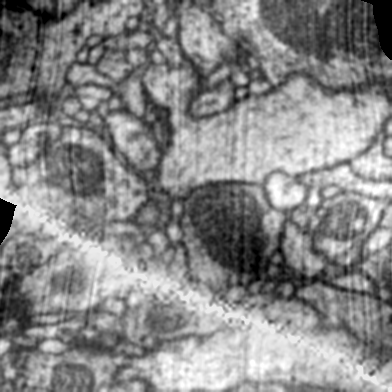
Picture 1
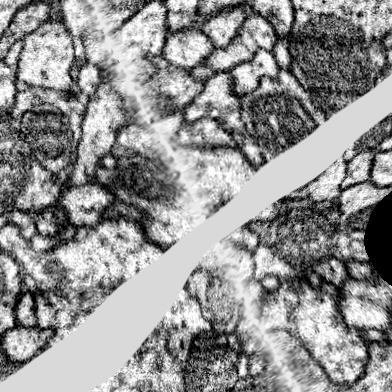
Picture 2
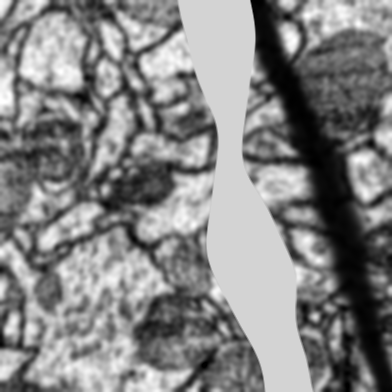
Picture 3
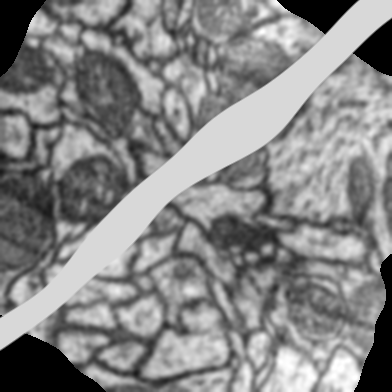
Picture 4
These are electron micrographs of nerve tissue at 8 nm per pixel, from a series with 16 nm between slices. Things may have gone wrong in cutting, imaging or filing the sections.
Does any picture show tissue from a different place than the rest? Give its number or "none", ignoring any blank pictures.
1

